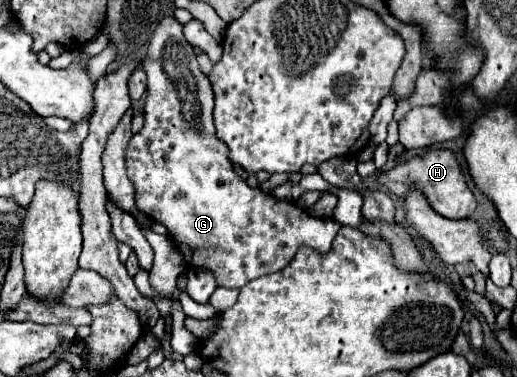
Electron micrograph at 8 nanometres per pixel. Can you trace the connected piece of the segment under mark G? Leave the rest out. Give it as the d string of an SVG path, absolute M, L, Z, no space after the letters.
M161 16L141 68L147 74L147 98L143 110L145 126L125 148L127 176L135 188L137 208L169 230L169 238L189 268L205 268L213 272L217 276L217 286L241 288L249 280L285 268L303 246L313 248L319 254L329 252L341 224L333 218L313 216L291 200L281 202L275 196L265 194L261 188L251 188L235 172L229 160L229 150L215 134L213 88L209 78L199 70L193 46L183 36L183 24L173 16Z

